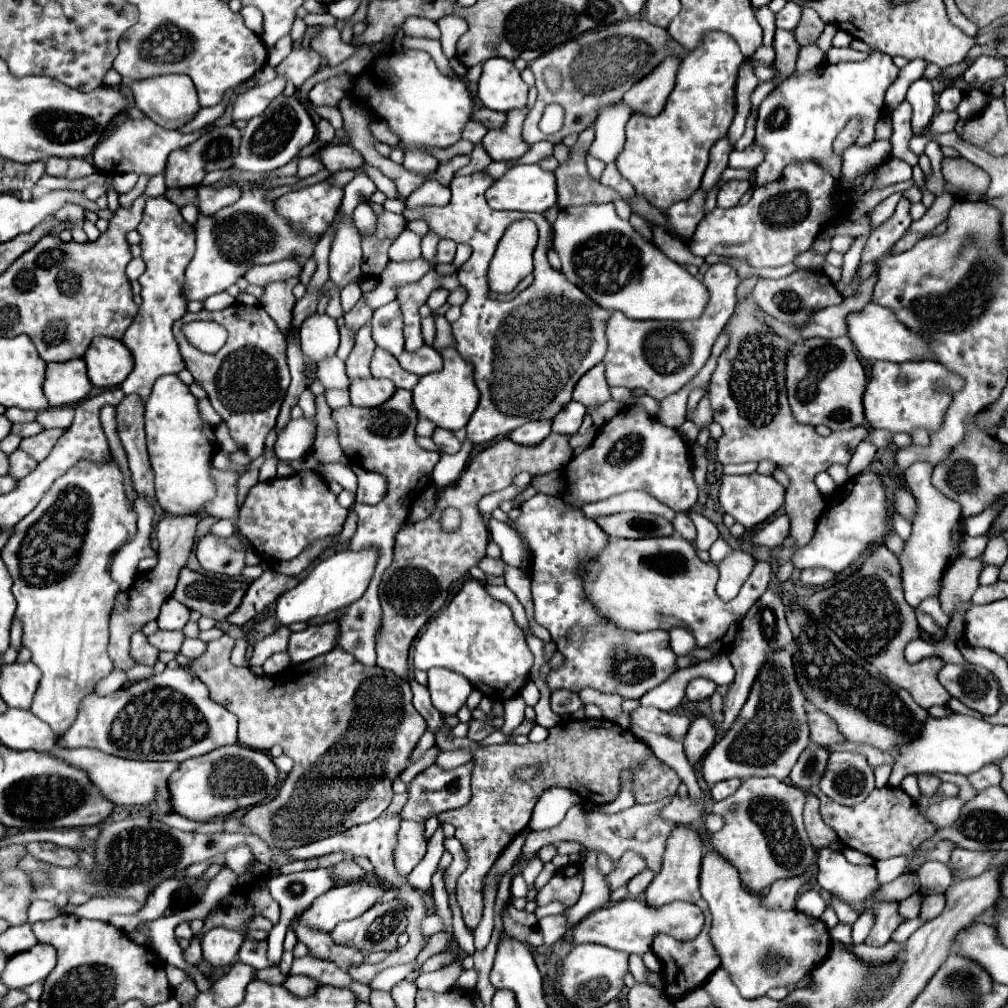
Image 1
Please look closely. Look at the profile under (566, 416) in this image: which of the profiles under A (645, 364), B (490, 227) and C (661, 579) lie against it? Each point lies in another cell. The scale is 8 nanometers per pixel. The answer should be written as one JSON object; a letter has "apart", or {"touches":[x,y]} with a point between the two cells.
{"A":"apart","B":{"touches":[560,410]},"C":"apart"}

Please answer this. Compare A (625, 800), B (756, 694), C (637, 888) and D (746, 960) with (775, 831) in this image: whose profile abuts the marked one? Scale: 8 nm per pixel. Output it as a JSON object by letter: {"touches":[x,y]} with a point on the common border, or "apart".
{"A":"apart","B":{"touches":[766,776]},"C":"apart","D":{"touches":[737,870]}}

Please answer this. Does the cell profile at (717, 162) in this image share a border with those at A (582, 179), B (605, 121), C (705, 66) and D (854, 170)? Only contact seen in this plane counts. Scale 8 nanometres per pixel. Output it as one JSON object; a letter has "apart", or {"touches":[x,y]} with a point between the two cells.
{"A":"apart","B":"apart","C":{"touches":[708,159]},"D":"apart"}

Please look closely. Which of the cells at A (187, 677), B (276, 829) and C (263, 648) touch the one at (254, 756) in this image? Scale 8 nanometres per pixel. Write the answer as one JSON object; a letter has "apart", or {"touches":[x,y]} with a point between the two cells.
{"A":{"touches":[208,752]},"B":{"touches":[269,797]},"C":"apart"}

